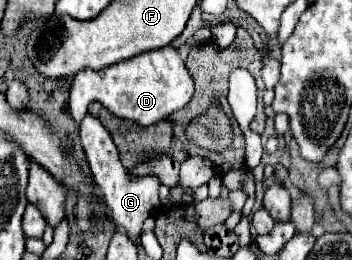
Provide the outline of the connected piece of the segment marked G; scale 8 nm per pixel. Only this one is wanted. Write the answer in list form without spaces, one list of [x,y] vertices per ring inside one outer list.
[[[90,113],[80,123],[80,139],[82,139],[82,147],[86,151],[86,159],[90,163],[92,175],[94,175],[96,183],[100,185],[100,189],[104,193],[104,201],[110,209],[110,217],[120,227],[120,231],[124,231],[132,241],[136,241],[140,237],[140,229],[142,229],[144,219],[154,215],[154,211],[158,209],[158,189],[162,185],[160,179],[154,177],[154,175],[130,177],[130,173],[120,163],[118,149],[112,143],[110,133]]]

